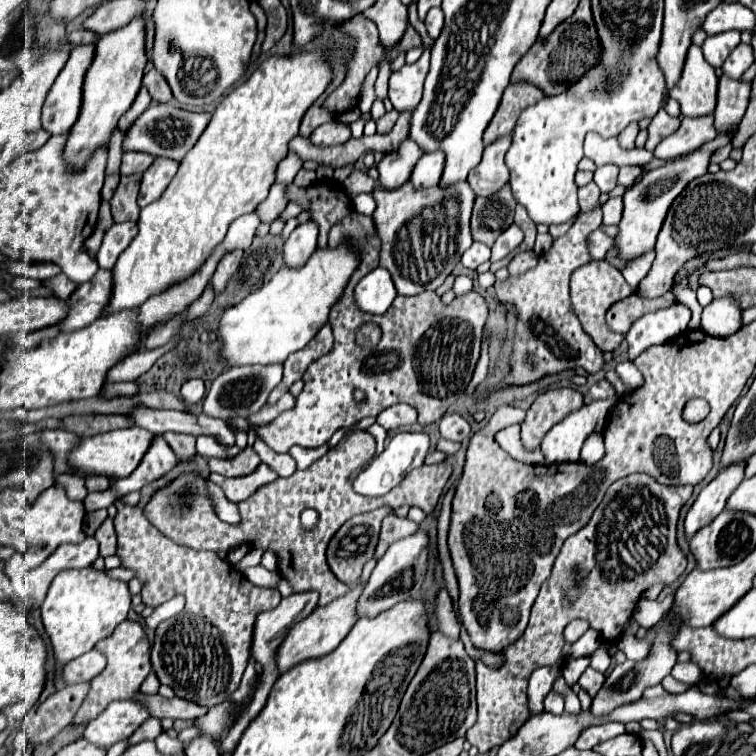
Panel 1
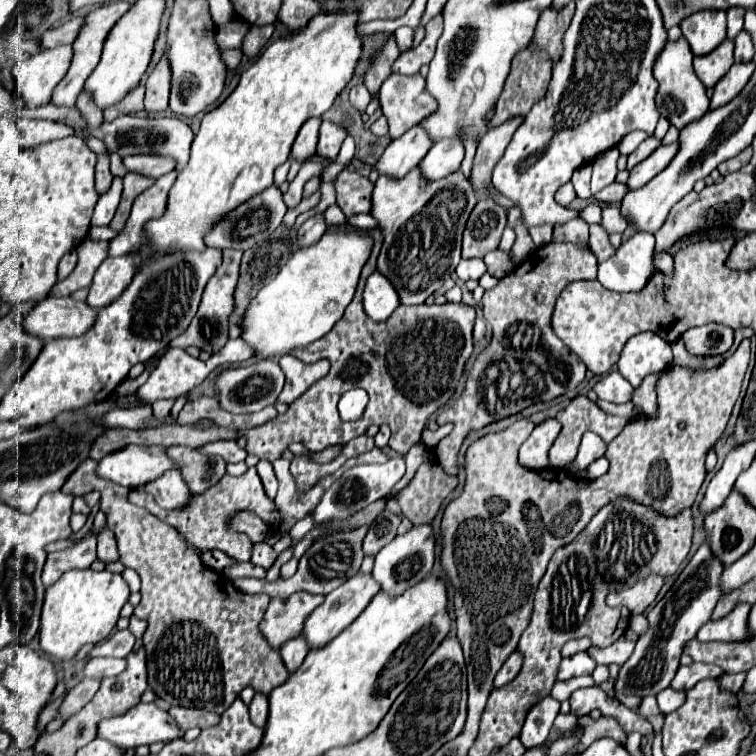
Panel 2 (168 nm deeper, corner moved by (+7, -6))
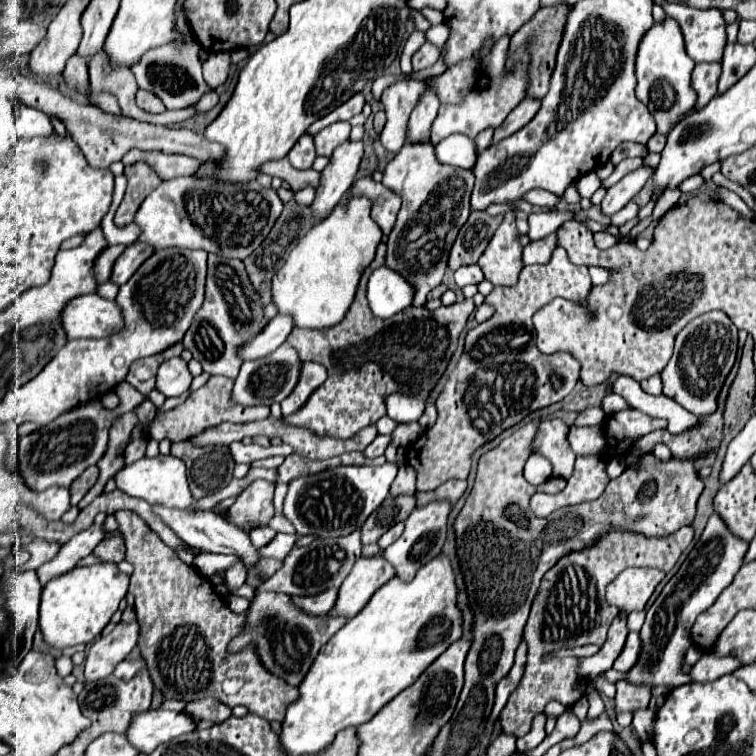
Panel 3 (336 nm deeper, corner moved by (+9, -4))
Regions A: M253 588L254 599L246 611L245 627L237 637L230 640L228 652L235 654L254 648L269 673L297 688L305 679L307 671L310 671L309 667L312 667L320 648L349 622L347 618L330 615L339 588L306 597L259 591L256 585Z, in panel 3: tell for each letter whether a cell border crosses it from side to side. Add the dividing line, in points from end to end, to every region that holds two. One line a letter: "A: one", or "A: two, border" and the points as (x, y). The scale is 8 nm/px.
A: two, border (291, 596), (290, 599), (300, 609), (309, 614), (329, 614)

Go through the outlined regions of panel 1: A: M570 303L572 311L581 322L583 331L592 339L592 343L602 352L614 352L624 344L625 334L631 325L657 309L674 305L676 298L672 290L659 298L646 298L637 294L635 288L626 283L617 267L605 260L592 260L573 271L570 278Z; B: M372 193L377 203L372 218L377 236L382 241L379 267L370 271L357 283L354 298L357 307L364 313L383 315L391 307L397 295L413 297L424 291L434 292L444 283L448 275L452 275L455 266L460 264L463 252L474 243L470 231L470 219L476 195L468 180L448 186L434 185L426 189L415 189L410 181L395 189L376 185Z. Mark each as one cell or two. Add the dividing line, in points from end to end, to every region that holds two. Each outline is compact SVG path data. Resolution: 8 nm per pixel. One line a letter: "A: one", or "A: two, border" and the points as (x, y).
A: two, border (636, 293), (619, 299), (605, 314), (606, 324), (613, 330), (624, 334)
B: two, border (379, 266), (382, 266), (388, 272), (398, 294)

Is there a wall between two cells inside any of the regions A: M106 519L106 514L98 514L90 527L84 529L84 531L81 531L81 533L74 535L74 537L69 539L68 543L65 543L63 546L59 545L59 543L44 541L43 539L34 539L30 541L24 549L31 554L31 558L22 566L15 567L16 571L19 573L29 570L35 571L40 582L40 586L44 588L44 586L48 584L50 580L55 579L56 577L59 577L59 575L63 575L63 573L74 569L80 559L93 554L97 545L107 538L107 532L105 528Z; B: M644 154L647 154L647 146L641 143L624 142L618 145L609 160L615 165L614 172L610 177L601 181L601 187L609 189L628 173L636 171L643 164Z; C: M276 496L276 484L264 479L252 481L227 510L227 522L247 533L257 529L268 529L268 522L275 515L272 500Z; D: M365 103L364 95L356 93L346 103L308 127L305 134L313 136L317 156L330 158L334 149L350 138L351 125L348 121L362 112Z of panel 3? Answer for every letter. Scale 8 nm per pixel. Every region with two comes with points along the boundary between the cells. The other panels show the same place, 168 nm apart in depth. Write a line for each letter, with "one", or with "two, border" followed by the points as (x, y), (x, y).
A: two, border (62, 546), (51, 558), (34, 570)
B: two, border (641, 156), (626, 157), (615, 166)
C: one
D: two, border (347, 122), (332, 122), (324, 126), (313, 136)

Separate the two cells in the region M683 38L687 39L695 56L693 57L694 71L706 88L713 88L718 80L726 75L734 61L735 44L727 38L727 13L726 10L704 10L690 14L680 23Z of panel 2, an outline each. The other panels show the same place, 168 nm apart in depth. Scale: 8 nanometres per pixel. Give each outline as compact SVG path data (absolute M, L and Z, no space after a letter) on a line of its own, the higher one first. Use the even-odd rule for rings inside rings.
M716 9L698 11L685 18L679 27L693 54L710 53L727 38L727 13Z
M726 38L716 49L706 54L695 54L694 71L706 88L713 88L726 75L734 61L735 44Z

